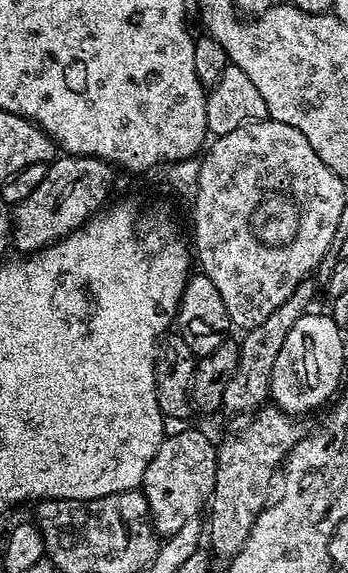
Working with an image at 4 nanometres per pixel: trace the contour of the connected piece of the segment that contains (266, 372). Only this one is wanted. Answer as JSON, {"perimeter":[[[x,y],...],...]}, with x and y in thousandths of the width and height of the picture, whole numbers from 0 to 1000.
{"perimeter":[[[885,485],[859,494],[853,506],[750,562],[750,569],[727,569],[695,581],[698,593],[684,595],[687,623],[681,625],[681,646],[670,646],[670,660],[658,660],[658,674],[647,674],[647,695],[638,717],[710,719],[730,723],[770,703],[779,688],[779,661],[784,660],[784,639],[796,634],[796,618],[807,618],[807,604],[819,604],[819,590],[830,576],[842,576],[842,562],[853,555],[879,551],[897,536],[894,522],[905,517],[902,487]]]}

